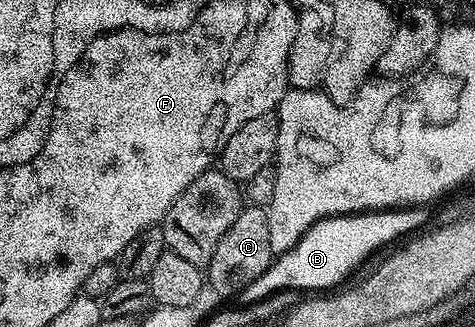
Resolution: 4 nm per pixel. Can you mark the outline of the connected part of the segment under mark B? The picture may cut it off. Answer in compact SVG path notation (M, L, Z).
M422 206L408 208L387 208L383 211L358 212L352 215L338 215L332 218L322 218L305 231L304 236L292 246L278 255L272 265L261 275L256 275L241 292L238 300L242 305L248 306L266 300L277 293L294 292L293 290L305 290L301 292L325 292L339 285L367 256L371 255L381 246L403 236L410 235L413 231L422 229L428 221Z

